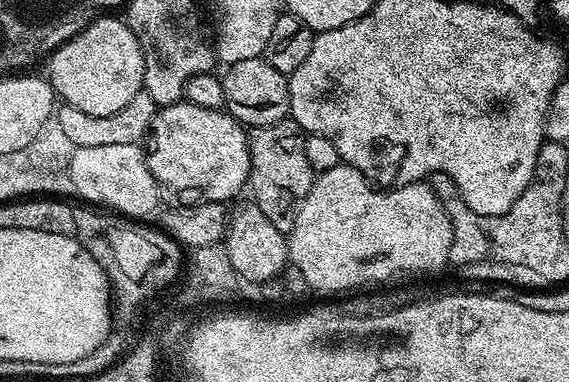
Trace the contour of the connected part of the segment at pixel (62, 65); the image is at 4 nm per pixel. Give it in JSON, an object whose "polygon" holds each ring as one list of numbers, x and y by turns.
{"polygon":[[97,17,84,31,78,32,47,60,46,78,53,92,61,95,64,103,90,113,90,117,110,117,125,107,144,85,144,54,127,22,120,19]]}

